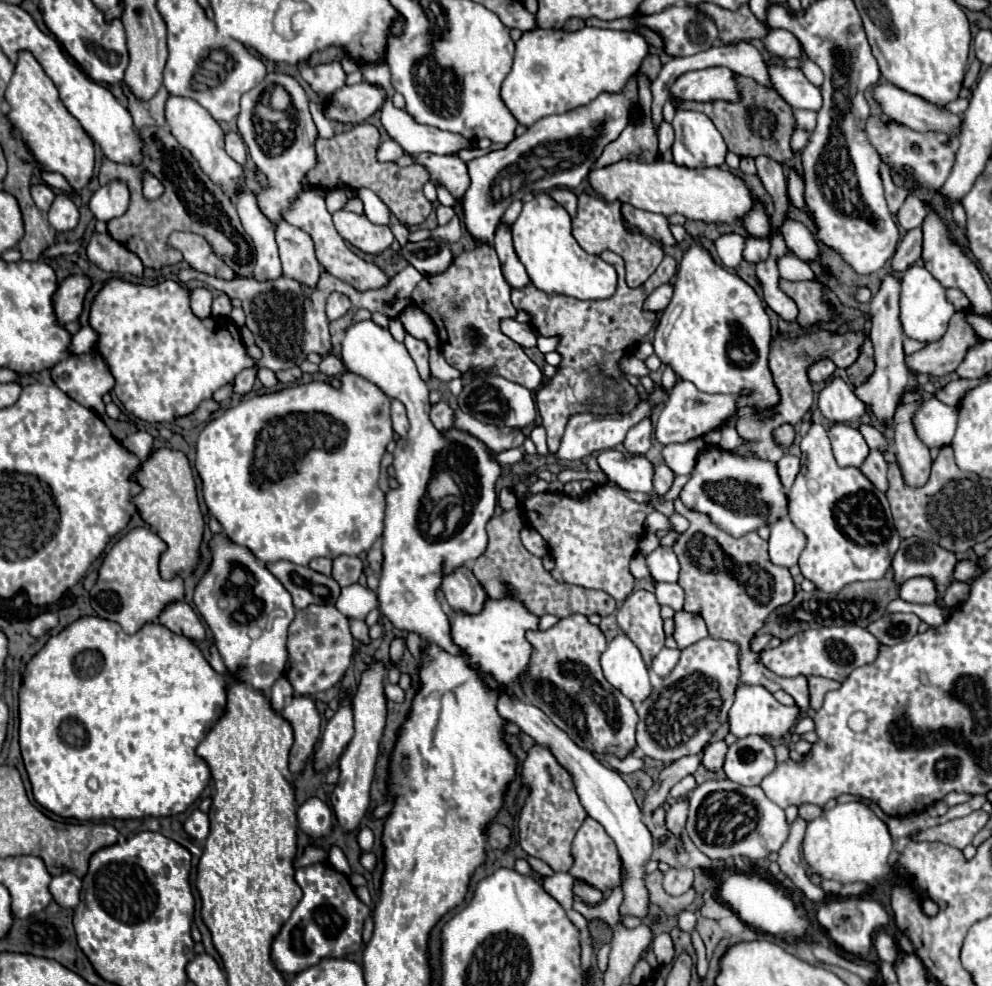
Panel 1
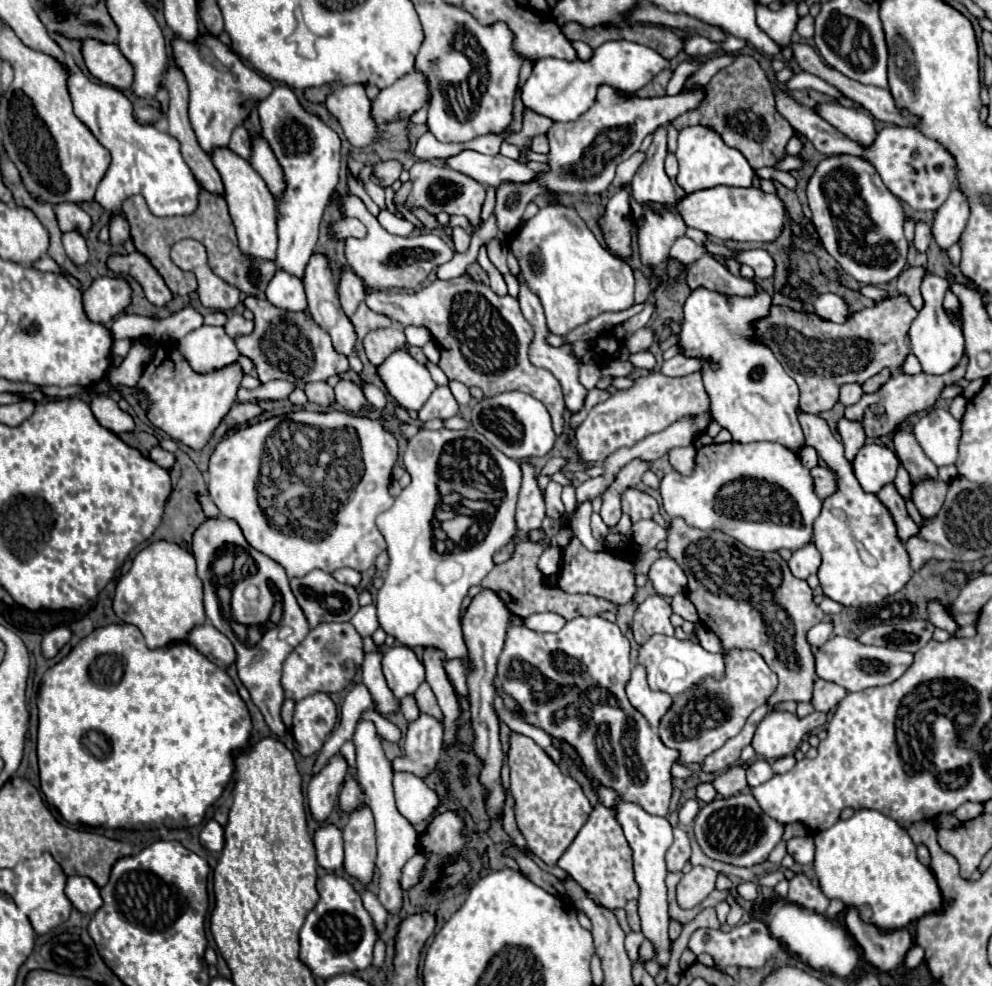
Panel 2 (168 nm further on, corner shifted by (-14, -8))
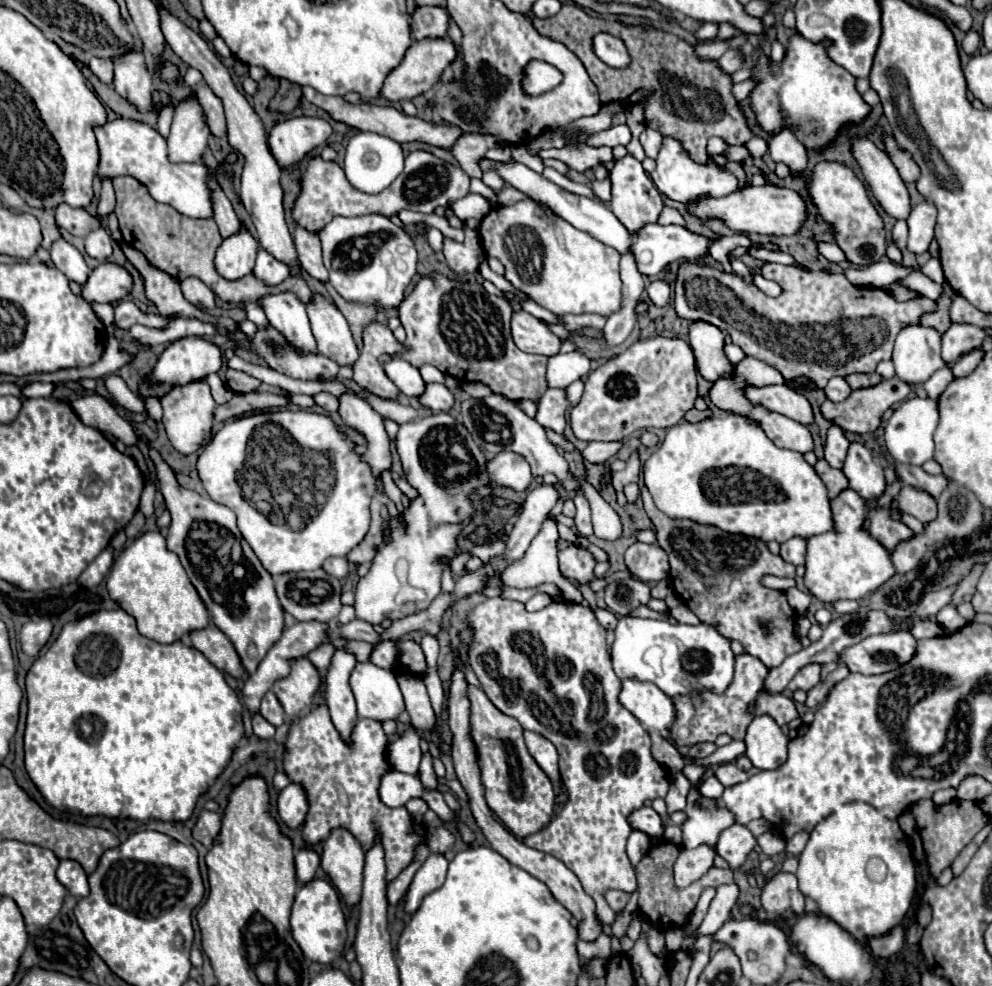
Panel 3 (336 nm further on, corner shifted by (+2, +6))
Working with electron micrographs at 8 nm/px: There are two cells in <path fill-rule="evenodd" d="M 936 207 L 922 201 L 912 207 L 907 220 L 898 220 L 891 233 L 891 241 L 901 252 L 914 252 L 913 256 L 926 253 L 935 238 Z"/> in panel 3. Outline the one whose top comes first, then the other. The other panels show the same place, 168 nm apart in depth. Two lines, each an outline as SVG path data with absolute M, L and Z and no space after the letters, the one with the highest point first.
M922 201L912 207L907 220L905 220L909 231L906 252L914 252L913 256L915 257L928 251L928 246L935 238L936 219L937 210L933 204Z
M898 220L892 228L891 241L893 244L898 247L901 252L906 251L907 249L907 240L908 240L908 226L905 220Z

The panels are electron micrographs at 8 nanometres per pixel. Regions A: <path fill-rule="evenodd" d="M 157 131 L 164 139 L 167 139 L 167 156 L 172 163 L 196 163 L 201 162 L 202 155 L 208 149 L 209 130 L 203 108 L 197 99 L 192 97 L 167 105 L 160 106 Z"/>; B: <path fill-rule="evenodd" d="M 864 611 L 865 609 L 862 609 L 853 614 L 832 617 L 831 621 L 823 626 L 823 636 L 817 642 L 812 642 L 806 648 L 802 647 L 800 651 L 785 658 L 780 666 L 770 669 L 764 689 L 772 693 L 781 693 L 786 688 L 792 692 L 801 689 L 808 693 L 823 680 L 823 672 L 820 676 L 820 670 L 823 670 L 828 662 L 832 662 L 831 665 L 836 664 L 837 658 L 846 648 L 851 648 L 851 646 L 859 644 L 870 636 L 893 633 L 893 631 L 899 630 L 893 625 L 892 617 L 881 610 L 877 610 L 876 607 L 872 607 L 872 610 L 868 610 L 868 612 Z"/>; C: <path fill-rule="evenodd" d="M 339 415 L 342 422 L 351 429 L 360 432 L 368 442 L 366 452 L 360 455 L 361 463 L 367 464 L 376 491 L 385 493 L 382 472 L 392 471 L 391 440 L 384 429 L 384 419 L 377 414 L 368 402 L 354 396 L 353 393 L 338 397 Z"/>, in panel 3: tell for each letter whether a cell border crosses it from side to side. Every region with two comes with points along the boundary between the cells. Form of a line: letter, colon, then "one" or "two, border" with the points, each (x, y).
A: two, border (175, 104), (171, 121), (167, 138)
B: two, border (823, 666), (815, 662), (804, 665), (789, 680), (786, 685), (787, 687)
C: one

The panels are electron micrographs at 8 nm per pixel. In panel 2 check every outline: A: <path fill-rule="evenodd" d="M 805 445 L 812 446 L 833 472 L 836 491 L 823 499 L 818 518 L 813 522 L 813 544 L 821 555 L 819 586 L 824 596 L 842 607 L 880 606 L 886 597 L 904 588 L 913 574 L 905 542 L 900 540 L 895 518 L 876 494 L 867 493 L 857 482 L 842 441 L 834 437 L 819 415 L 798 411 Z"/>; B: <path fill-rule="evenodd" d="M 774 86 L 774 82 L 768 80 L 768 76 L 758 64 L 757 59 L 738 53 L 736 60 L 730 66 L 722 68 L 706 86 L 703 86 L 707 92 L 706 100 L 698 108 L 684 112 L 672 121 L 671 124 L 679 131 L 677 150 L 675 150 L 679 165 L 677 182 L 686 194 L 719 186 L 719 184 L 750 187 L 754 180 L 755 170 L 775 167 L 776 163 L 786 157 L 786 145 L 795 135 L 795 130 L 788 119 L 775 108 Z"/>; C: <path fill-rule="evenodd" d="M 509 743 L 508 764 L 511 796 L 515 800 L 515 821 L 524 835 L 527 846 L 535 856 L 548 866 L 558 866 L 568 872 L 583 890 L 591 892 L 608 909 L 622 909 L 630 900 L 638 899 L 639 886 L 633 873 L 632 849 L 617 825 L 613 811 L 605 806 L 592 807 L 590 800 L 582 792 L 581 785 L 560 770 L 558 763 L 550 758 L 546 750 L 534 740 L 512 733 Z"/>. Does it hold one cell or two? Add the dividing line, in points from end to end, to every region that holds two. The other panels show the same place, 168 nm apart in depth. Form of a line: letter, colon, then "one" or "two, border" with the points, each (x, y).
A: one
B: two, border (679, 131), (687, 125), (711, 126), (727, 145), (734, 147), (745, 158), (754, 171)
C: two, border (593, 808), (579, 832), (559, 858), (557, 865)

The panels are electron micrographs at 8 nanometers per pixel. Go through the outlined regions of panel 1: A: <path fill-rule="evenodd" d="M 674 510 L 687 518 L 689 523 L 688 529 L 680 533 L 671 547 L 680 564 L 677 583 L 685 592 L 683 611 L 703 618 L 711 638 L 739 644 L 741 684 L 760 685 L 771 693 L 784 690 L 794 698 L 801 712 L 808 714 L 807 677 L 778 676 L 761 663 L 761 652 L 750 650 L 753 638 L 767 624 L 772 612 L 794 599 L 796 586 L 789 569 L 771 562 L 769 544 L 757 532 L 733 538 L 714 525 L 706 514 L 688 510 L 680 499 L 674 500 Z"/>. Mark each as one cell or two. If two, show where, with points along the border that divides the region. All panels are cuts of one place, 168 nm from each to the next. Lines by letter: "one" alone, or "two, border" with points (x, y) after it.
A: one

